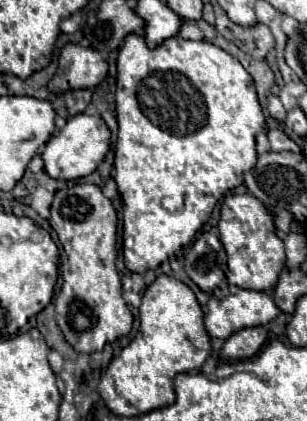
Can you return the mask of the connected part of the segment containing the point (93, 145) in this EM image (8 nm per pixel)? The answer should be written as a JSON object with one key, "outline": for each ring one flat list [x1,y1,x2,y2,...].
{"outline":[[78,114,66,122,66,126,60,130,60,134,52,136,46,142,40,156,44,160,44,170,50,178,54,178,54,180,62,178,62,180,70,182,70,180,78,180,78,178,92,174,98,168,98,164,104,160,108,146,110,146,110,130,104,124,104,120,100,116]]}

